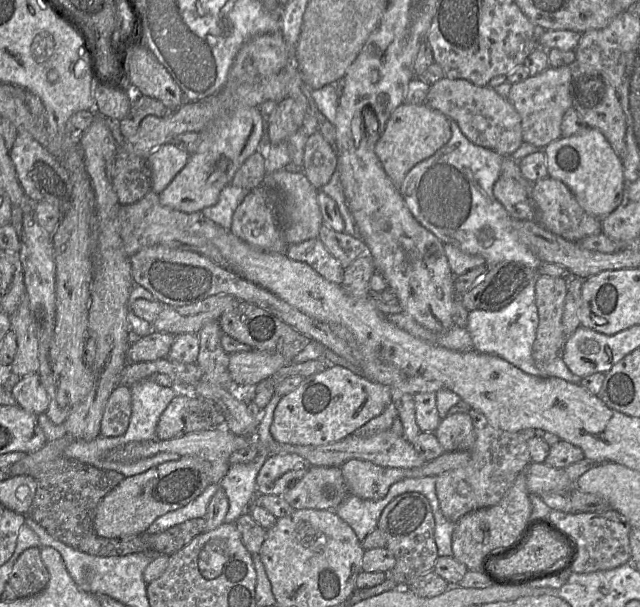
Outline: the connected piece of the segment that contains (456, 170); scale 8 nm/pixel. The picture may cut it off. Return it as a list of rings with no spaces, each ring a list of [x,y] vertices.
[[[450,119],[450,127],[451,127],[451,139],[448,141],[446,145],[444,145],[441,149],[439,149],[435,154],[429,157],[426,160],[415,165],[405,176],[402,184],[399,186],[398,190],[401,194],[406,206],[410,213],[414,216],[419,224],[421,224],[428,231],[433,233],[442,243],[452,244],[455,247],[459,248],[462,252],[471,254],[471,255],[479,255],[485,259],[486,266],[493,267],[498,263],[512,261],[522,263],[533,270],[537,270],[541,265],[542,261],[532,253],[532,251],[524,244],[518,236],[517,230],[513,228],[513,220],[519,220],[512,218],[509,213],[505,210],[505,208],[501,205],[501,203],[494,197],[493,195],[493,186],[495,182],[501,175],[501,163],[503,156],[499,153],[488,149],[483,148],[481,146],[473,144],[460,130],[458,124]]]

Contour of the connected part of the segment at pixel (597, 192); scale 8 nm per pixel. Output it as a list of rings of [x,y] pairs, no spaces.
[[[588,127],[579,134],[560,137],[543,151],[548,176],[563,182],[585,212],[602,219],[621,204],[624,185],[622,160],[599,130]]]

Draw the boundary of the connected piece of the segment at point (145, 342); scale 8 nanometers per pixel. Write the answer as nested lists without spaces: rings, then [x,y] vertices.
[[[152,331],[128,346],[126,364],[167,358],[173,340],[174,334]]]

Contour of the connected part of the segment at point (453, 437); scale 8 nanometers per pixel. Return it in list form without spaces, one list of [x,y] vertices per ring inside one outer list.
[[[467,412],[441,419],[434,433],[444,452],[470,451],[475,444],[473,423]]]

